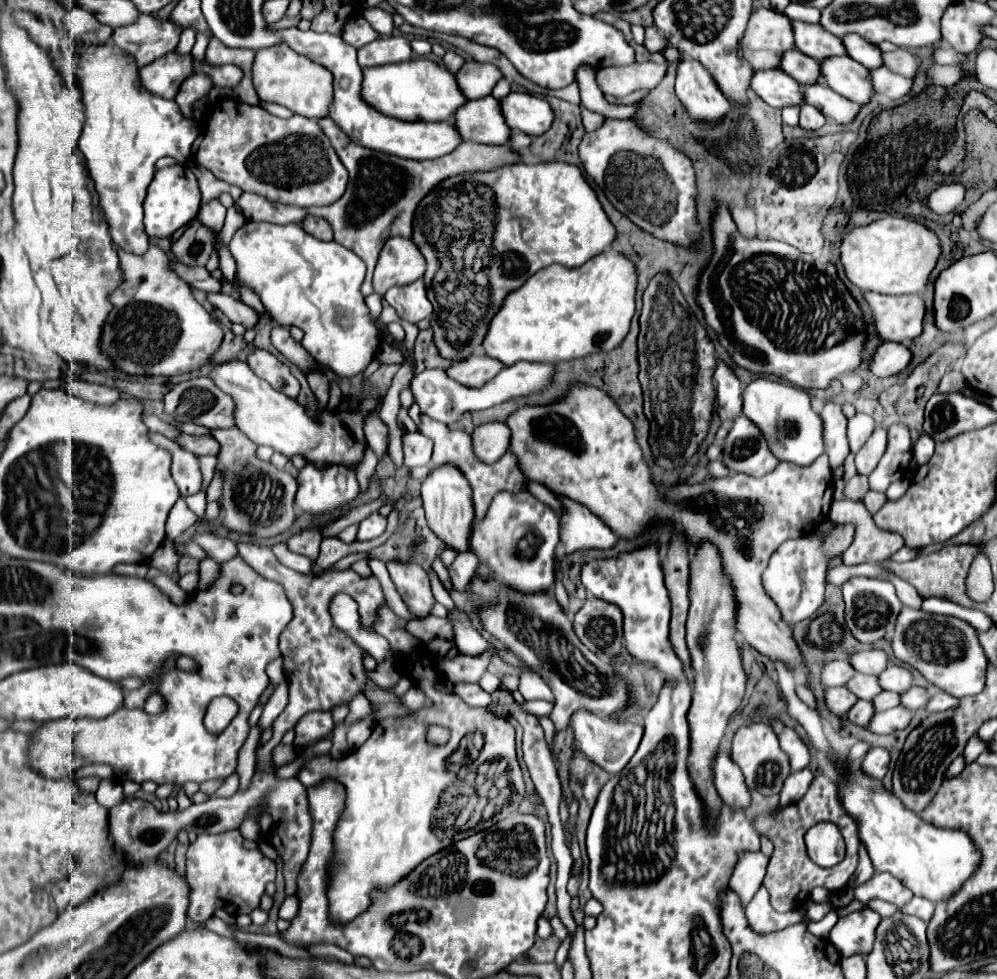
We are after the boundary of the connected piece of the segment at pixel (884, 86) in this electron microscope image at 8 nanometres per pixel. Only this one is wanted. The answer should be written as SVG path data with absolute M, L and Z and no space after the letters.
M883 66L871 70L871 82L873 82L873 88L875 88L877 94L883 94L891 100L897 100L897 98L909 94L909 90L913 86L911 80L907 80L903 76L897 76Z

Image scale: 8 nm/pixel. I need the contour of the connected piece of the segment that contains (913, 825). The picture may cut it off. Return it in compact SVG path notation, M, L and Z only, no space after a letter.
M861 770L853 780L839 780L839 792L845 810L857 820L859 838L867 844L873 868L899 878L915 896L937 902L949 900L981 864L981 852L963 830L945 830L923 822L907 810L899 798Z

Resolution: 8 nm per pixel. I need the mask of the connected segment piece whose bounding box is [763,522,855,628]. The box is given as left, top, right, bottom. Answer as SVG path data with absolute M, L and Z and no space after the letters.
M851 522L845 524L833 524L833 528L827 534L807 534L797 540L783 542L771 556L767 570L763 572L763 588L771 600L779 606L779 612L783 616L783 622L787 622L791 628L813 616L817 608L825 602L825 574L827 566L841 558L841 554L849 548L851 540L855 536L855 526Z

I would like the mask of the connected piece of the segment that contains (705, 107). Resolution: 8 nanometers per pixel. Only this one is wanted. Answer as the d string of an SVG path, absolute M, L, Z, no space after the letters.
M681 58L677 62L675 92L695 120L715 122L731 108L731 102L723 96L723 92L719 92L719 86L715 86L707 68L691 58Z

